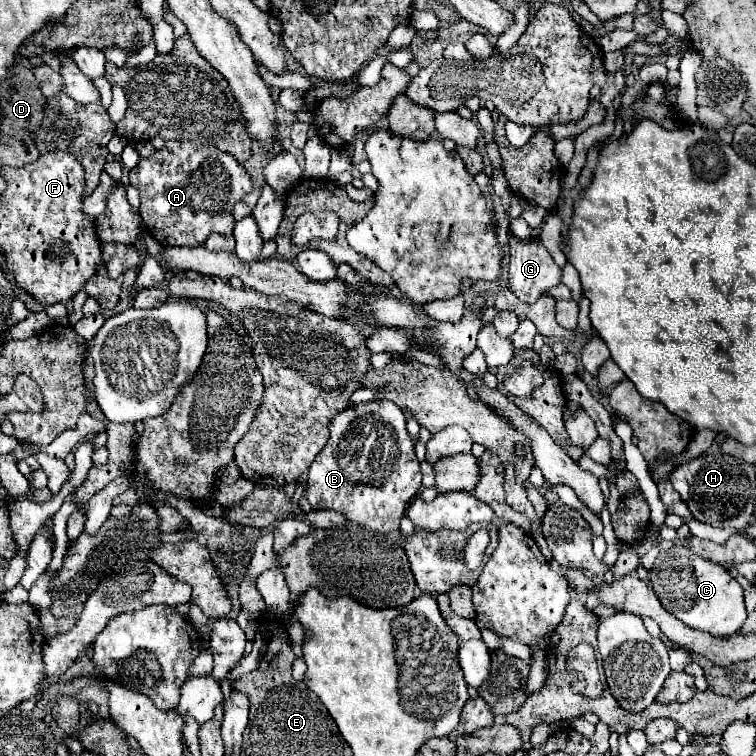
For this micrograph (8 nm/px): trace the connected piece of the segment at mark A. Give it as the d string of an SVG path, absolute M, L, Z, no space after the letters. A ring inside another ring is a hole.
M168 140L162 150L140 158L128 182L140 192L140 216L162 246L200 246L210 234L232 236L232 208L252 192L252 178L228 152L216 146Z

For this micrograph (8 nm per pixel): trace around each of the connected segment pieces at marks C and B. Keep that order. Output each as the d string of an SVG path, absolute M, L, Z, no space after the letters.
M680 548L672 568L656 570L656 580L650 580L662 606L682 620L686 626L710 632L712 636L732 636L746 622L744 590L730 576L724 566L706 562L706 558L694 554L690 548Z
M362 402L330 422L330 438L308 470L306 496L314 510L342 512L350 522L376 530L398 530L406 506L422 486L420 462L406 430L404 412L394 402Z

